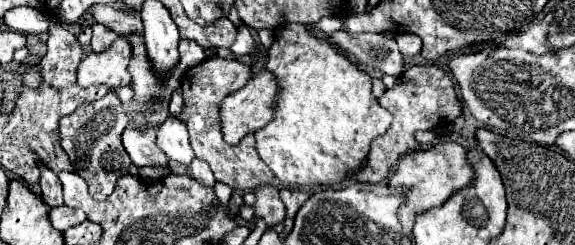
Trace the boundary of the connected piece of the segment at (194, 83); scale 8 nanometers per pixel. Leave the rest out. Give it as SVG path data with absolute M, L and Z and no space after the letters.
M212 56L202 60L198 66L190 68L182 78L182 92L184 92L184 110L180 118L188 124L190 130L190 144L196 154L196 158L202 158L210 164L216 180L226 182L234 190L254 190L258 186L270 184L274 174L264 164L264 160L258 158L254 136L248 134L240 140L238 146L230 146L222 138L222 122L220 122L220 104L222 100L246 86L252 80L252 68L238 60L224 60L220 56Z

